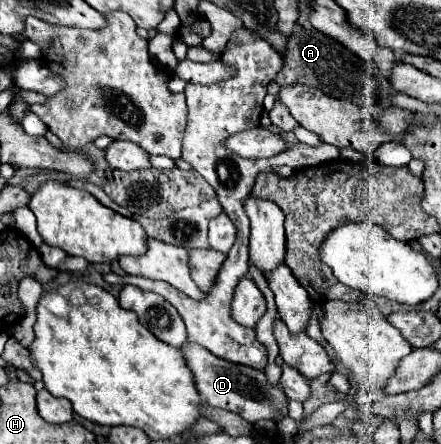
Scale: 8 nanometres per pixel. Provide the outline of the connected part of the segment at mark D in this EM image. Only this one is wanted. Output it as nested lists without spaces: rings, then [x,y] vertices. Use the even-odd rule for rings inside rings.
[[[189,341],[181,347],[181,351],[183,351],[183,357],[187,361],[187,367],[195,375],[195,387],[207,405],[233,411],[247,421],[275,419],[277,411],[287,415],[285,393],[279,387],[269,385],[263,371],[247,367],[247,365],[225,361],[221,357],[215,357],[211,351],[205,351],[205,347],[189,343]]]

